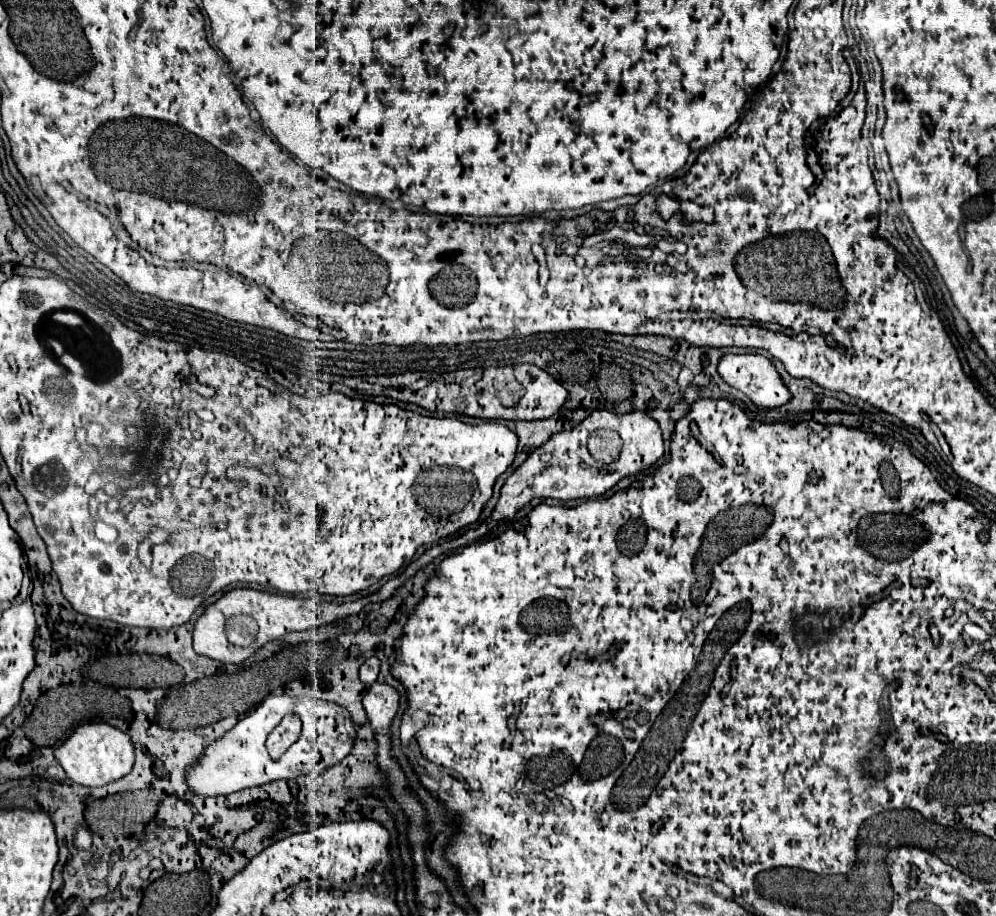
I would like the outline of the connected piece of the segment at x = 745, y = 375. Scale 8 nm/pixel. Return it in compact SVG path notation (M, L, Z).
M722 355L718 373L760 407L780 407L790 399L776 367L764 355Z

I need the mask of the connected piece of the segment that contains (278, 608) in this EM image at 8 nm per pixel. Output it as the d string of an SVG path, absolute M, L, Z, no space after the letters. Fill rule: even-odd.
M449 541L442 543L442 547L438 544L428 549L418 559L412 561L406 569L390 579L388 583L384 583L376 593L368 595L368 597L362 597L362 599L356 599L356 601L348 601L348 603L330 603L330 601L318 601L318 599L310 599L310 597L292 597L292 595L278 595L278 593L264 593L264 591L256 591L256 589L230 589L226 591L216 603L208 605L204 609L204 613L198 617L196 625L194 625L194 651L198 655L206 655L210 659L216 659L216 661L224 661L224 663L242 663L244 659L248 659L256 649L260 649L264 643L268 641L274 641L274 639L280 639L284 633L290 633L290 631L304 631L304 629L314 629L314 627L320 627L320 625L328 625L336 619L342 619L346 615L352 615L352 613L358 613L364 605L368 603L374 603L374 601L384 601L388 597L392 597L392 593L408 579L412 577L418 569L422 569L424 565L428 565L433 562L441 554L449 553ZM234 615L252 615L256 621L258 621L258 635L256 639L248 645L248 647L238 647L238 645L232 645L228 643L226 635L224 635L224 625L226 625L226 619L234 617Z

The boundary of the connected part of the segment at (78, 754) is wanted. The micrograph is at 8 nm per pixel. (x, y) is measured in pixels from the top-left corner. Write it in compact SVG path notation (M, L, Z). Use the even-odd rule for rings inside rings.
M86 723L78 725L72 735L54 749L54 757L70 781L86 787L102 787L130 773L134 765L134 743L130 735L122 733L118 727L108 723Z

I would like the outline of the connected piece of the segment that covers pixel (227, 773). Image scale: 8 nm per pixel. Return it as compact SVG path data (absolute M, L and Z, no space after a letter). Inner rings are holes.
M276 695L264 699L256 711L240 719L222 739L210 743L204 753L186 767L186 785L190 795L216 797L228 795L246 787L258 787L276 779L294 779L310 771L326 771L328 767L342 761L354 745L352 719L344 709L328 701L306 701L288 695ZM296 711L302 719L302 735L280 759L272 759L266 751L268 733L288 713Z

